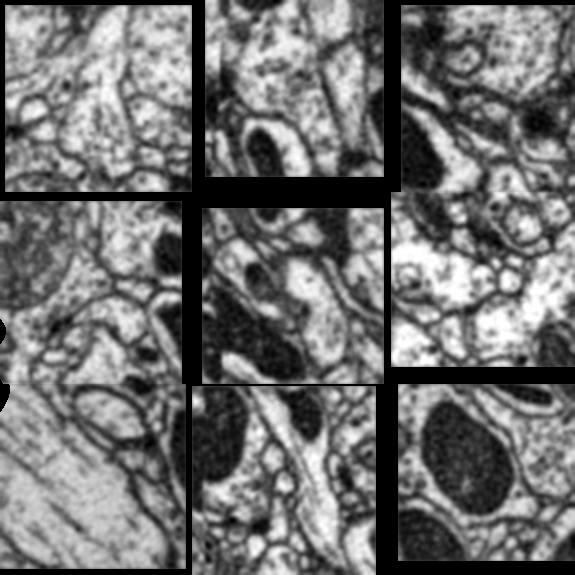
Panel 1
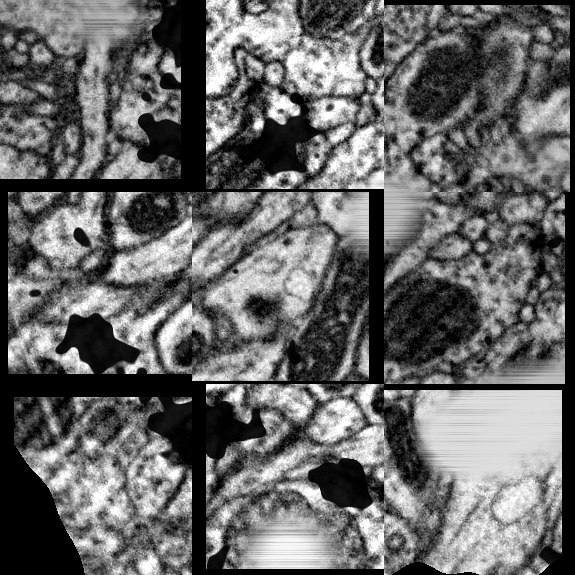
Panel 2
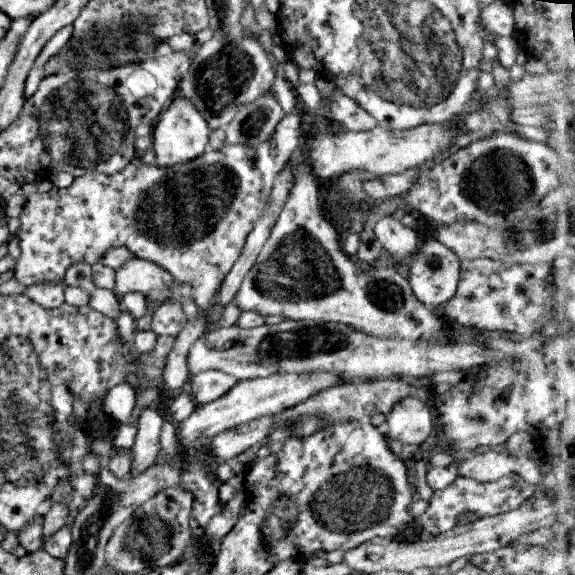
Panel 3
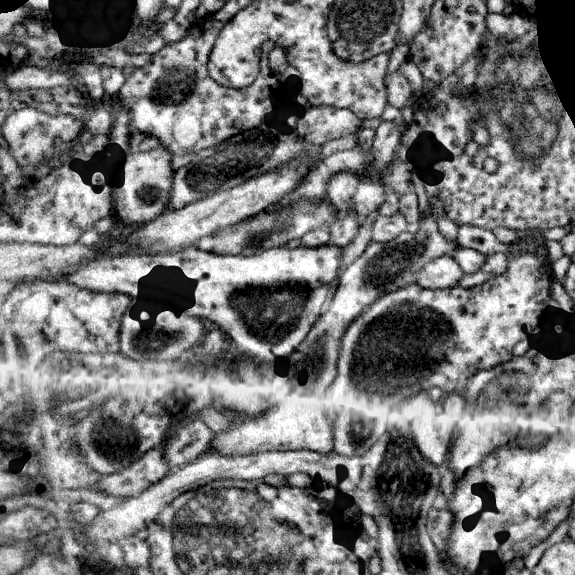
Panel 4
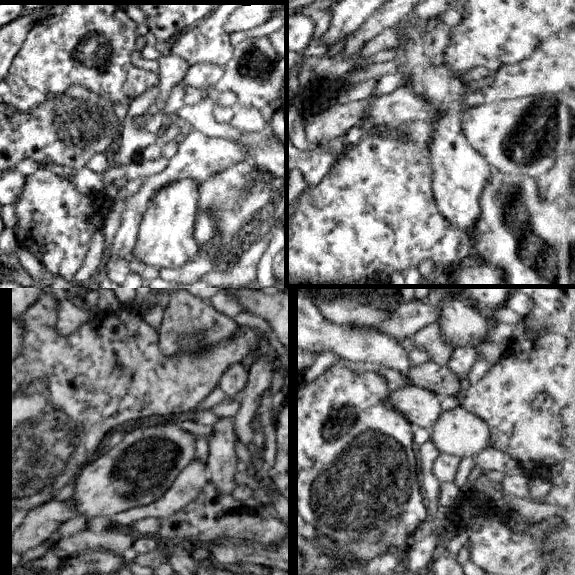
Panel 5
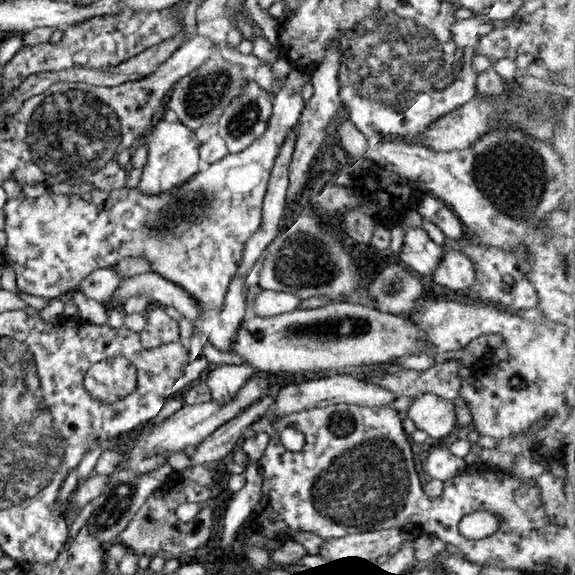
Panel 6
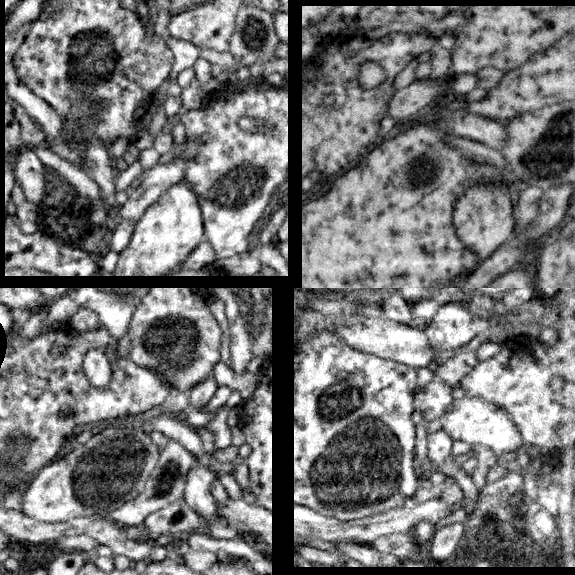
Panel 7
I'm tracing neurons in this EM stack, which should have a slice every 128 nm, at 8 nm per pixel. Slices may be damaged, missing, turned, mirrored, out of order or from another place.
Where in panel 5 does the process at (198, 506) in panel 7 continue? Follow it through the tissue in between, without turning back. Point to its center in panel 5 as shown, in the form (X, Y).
(221, 467)

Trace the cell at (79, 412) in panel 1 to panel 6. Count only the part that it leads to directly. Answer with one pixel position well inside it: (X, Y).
(174, 158)

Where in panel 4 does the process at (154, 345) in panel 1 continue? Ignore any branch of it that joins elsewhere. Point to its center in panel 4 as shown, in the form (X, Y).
(355, 428)

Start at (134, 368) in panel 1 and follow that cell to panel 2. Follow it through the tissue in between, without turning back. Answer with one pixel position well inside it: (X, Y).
(391, 455)

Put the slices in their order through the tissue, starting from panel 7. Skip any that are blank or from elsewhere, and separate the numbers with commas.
7, 5, 6, 3, 4, 2, 1

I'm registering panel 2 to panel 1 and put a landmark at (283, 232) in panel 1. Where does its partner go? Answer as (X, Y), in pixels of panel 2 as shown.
(224, 314)

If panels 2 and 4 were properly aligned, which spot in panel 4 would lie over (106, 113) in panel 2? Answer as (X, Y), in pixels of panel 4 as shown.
(140, 99)

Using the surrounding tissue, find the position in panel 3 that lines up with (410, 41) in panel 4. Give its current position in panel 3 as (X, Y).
(110, 503)

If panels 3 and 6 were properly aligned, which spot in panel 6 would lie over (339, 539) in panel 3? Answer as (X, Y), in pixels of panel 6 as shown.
(348, 527)

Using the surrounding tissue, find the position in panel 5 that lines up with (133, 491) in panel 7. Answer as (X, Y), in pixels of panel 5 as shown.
(160, 491)

